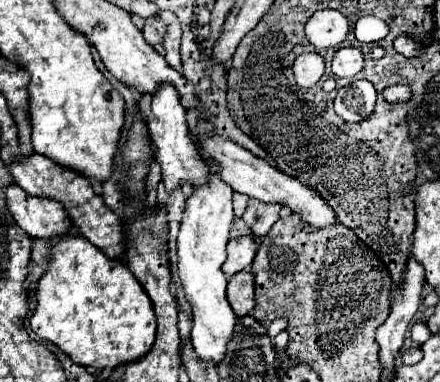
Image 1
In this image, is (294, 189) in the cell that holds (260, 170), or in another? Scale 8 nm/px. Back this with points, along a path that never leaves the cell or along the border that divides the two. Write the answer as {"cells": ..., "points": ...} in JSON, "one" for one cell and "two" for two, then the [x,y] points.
{"cells":"one","points":[[277,179]]}

